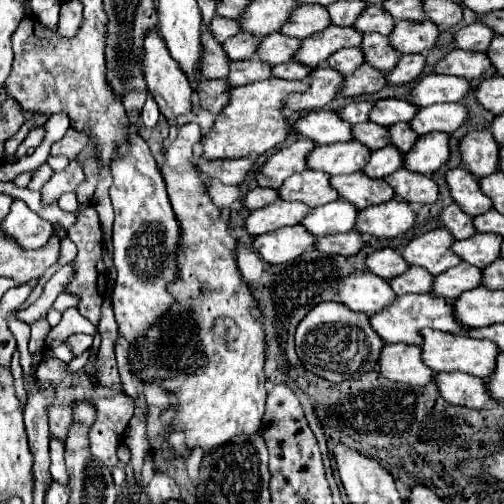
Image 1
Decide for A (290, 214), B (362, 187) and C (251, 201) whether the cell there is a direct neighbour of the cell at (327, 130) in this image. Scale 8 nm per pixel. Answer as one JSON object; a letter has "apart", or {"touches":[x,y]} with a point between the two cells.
{"A":"apart","B":"apart","C":"apart"}

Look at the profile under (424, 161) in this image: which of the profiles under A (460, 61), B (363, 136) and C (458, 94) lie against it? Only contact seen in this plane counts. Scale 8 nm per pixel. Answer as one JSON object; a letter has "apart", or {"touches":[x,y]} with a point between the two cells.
{"A":"apart","B":"apart","C":"apart"}

